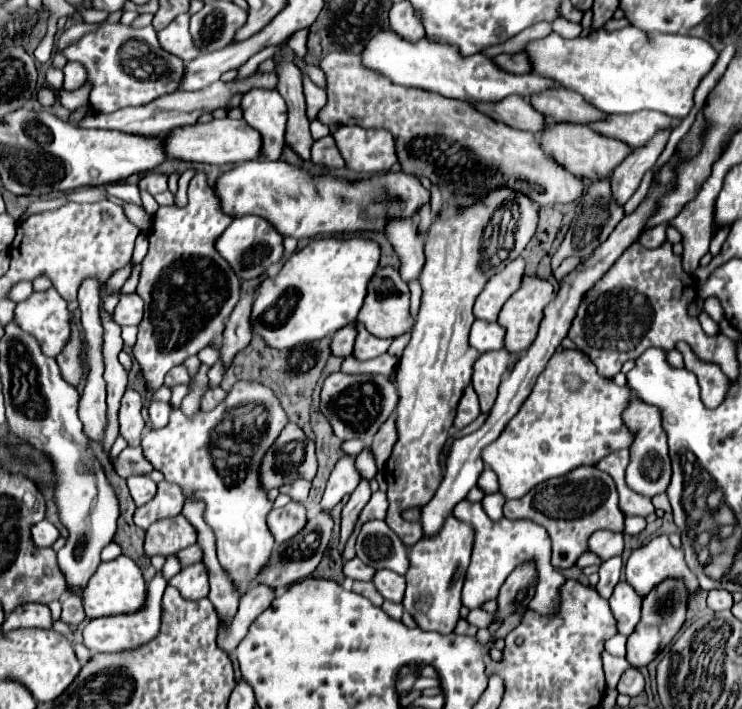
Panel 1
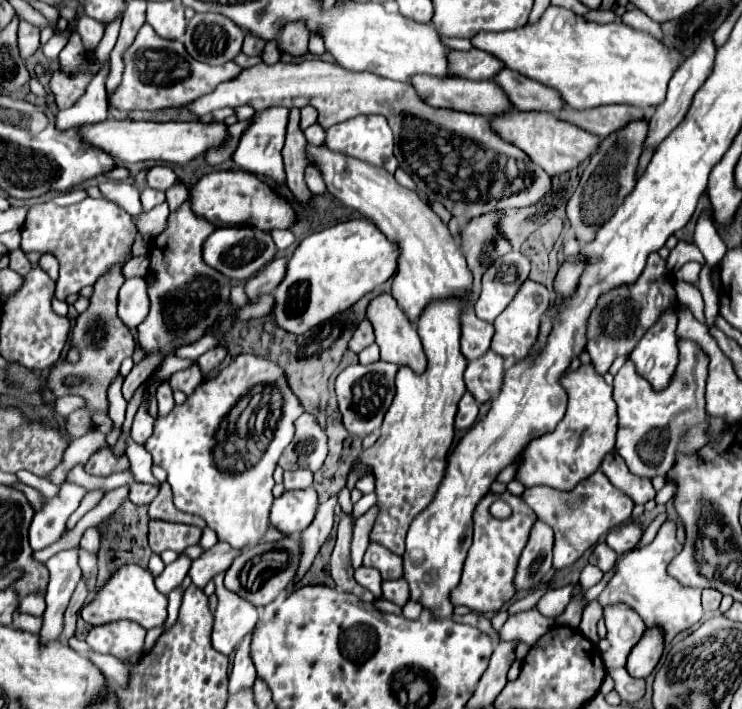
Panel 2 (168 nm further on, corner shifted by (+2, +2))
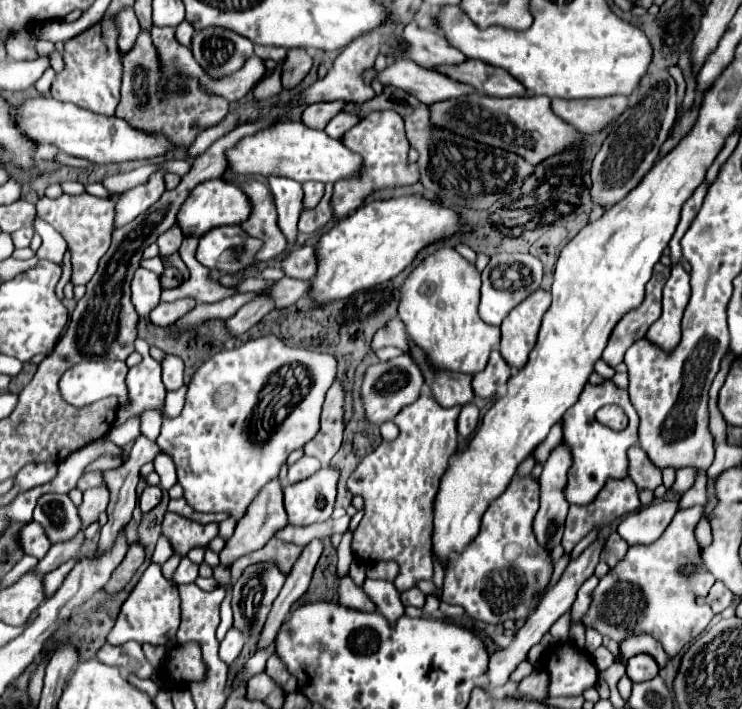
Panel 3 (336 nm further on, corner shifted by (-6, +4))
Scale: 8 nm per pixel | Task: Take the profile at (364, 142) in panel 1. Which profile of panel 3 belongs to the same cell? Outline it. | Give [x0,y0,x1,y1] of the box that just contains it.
[334,111,418,219]

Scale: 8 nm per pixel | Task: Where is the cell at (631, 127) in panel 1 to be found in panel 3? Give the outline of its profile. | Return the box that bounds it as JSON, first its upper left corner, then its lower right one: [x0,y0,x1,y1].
[552,97,628,133]

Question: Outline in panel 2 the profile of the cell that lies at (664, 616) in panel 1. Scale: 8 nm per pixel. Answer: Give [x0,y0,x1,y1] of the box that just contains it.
[626,629,662,679]

